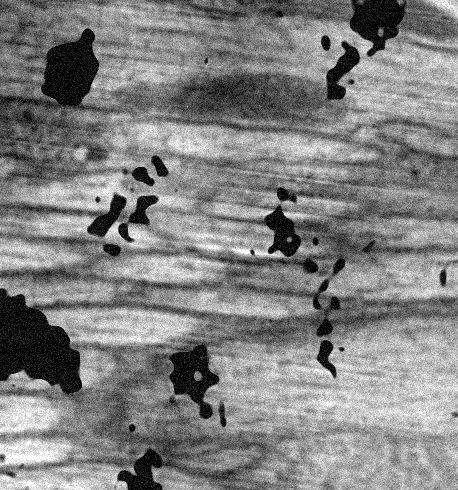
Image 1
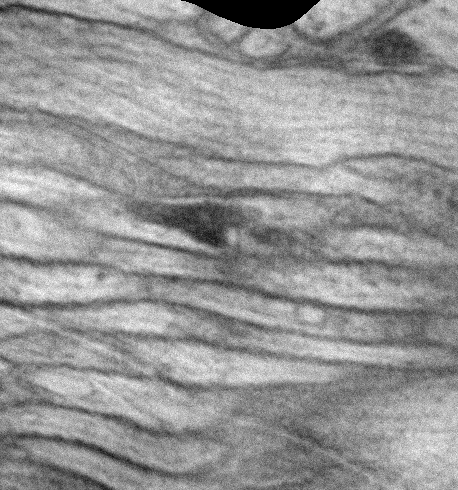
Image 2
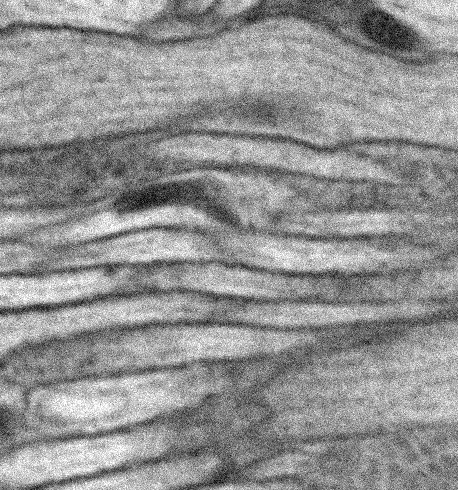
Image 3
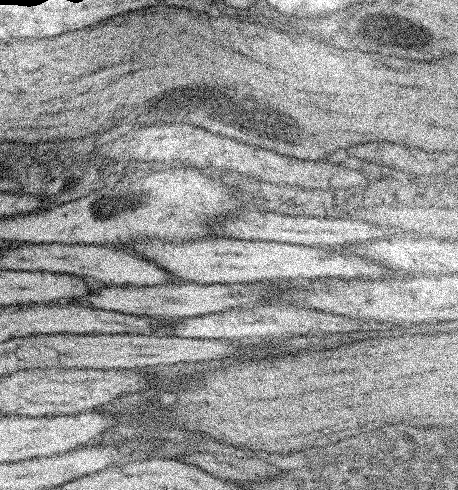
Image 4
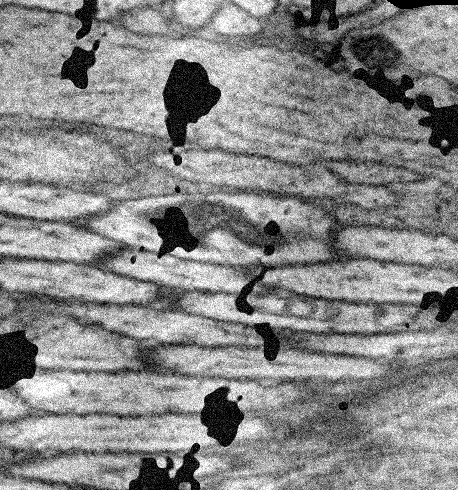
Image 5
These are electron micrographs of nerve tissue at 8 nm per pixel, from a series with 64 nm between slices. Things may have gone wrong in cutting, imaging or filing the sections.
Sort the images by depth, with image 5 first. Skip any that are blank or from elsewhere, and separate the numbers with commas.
5, 2, 3, 4, 1

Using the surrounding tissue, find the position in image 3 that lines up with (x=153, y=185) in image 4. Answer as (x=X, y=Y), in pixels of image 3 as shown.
(x=184, y=181)

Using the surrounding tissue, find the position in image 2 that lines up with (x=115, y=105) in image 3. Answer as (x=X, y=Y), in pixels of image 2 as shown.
(x=126, y=101)

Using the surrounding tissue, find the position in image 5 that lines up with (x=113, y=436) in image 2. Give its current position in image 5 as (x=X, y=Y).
(x=94, y=432)

